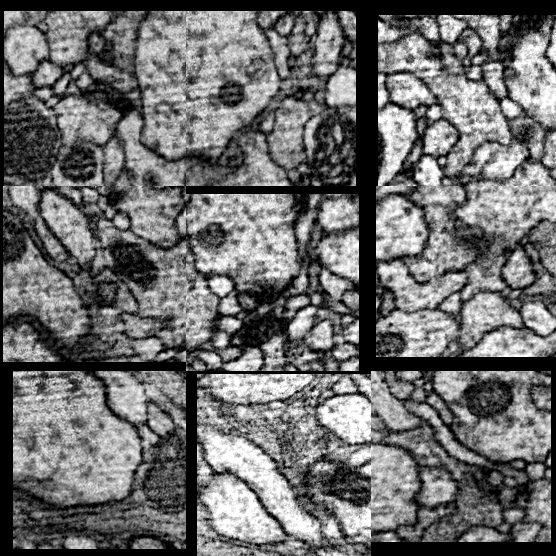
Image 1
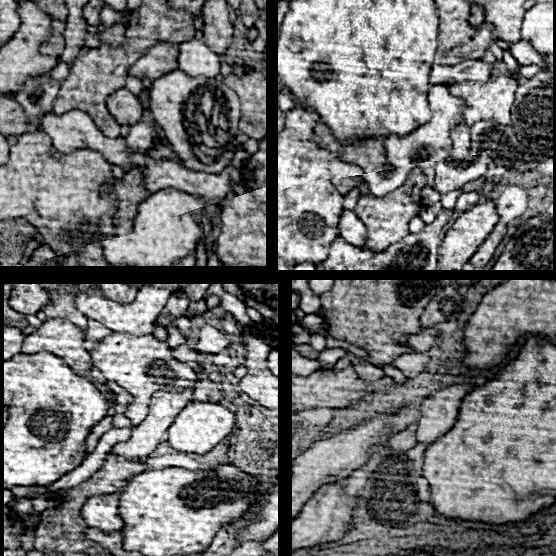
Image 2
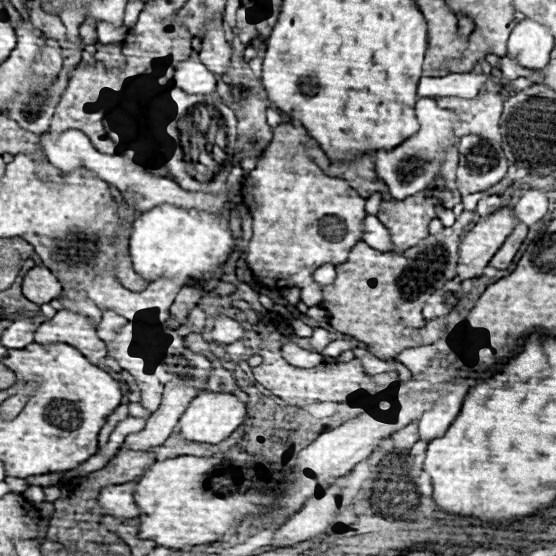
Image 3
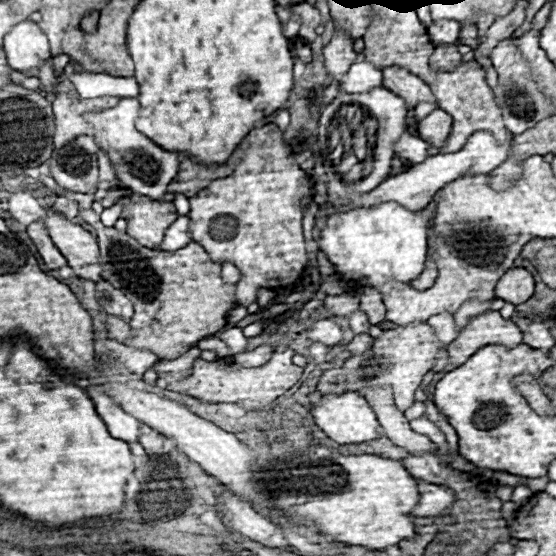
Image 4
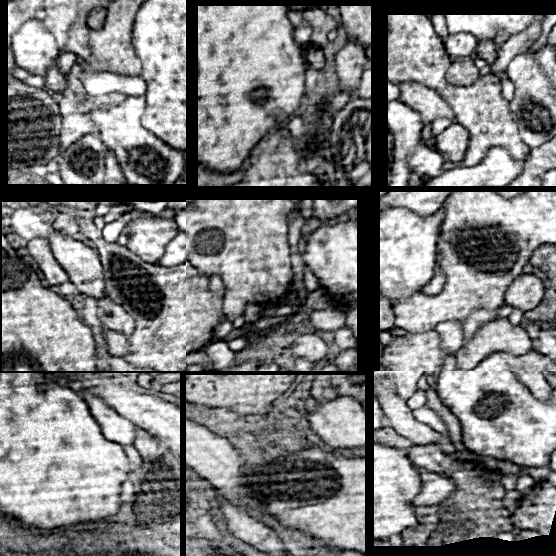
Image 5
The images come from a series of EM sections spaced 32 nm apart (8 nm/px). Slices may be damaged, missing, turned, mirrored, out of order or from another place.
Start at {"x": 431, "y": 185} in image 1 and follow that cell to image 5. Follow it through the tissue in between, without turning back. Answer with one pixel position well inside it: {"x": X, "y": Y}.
{"x": 427, "y": 161}

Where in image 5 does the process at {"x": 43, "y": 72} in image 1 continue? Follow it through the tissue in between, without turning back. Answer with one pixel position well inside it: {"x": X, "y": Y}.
{"x": 56, "y": 82}

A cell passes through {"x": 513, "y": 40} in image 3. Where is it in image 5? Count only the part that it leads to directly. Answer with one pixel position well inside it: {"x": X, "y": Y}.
{"x": 35, "y": 51}

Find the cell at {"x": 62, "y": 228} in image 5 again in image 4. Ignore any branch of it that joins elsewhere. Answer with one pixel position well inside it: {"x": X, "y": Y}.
{"x": 68, "y": 208}

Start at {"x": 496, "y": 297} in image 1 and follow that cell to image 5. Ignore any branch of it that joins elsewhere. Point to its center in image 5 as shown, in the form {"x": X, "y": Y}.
{"x": 495, "y": 337}

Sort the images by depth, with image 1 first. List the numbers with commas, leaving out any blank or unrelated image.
1, 2, 3, 4, 5

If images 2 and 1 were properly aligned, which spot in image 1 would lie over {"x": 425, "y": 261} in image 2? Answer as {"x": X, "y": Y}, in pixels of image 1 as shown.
{"x": 113, "y": 255}

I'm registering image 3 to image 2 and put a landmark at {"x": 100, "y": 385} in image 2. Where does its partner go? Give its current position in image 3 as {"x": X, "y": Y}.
{"x": 113, "y": 374}

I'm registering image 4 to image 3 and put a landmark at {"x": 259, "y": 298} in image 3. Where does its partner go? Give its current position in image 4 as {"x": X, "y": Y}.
{"x": 296, "y": 298}

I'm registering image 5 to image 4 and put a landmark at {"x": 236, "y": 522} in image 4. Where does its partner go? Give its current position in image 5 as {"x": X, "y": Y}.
{"x": 230, "y": 526}

